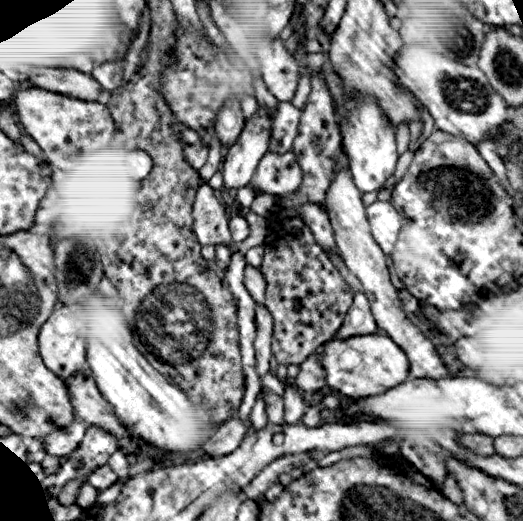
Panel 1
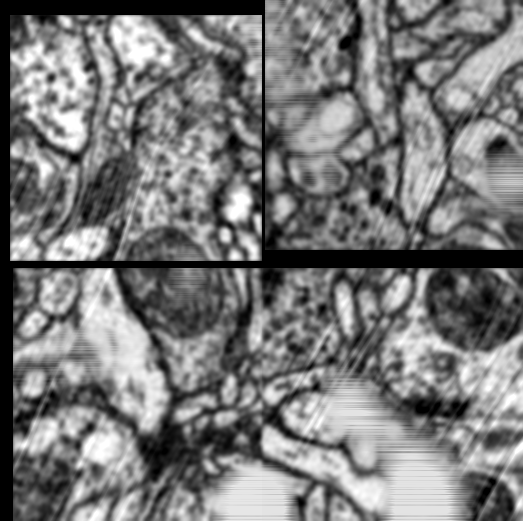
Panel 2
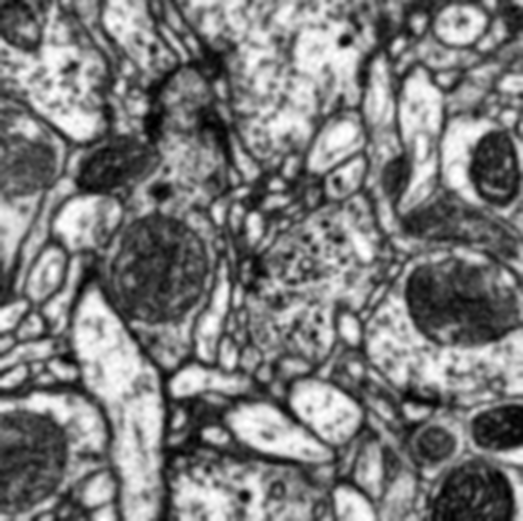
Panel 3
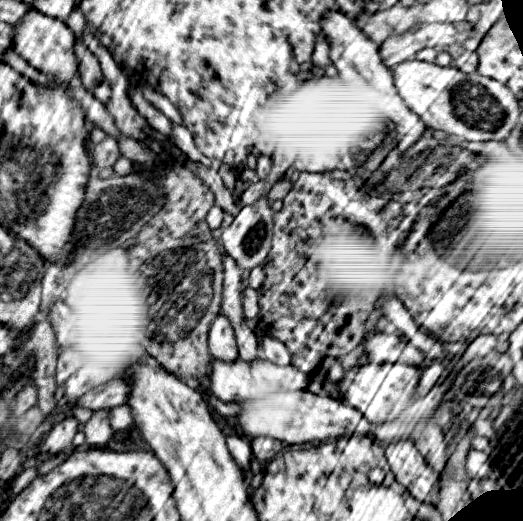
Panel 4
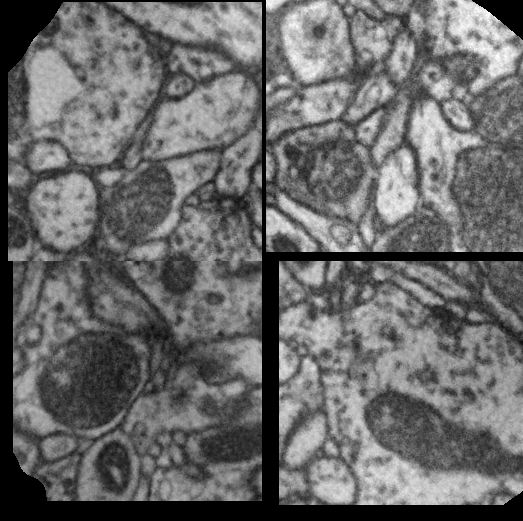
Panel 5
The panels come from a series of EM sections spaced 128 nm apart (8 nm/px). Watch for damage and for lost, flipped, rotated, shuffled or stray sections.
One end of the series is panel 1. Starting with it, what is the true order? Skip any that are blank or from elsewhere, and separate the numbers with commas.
1, 2, 3, 4, 5

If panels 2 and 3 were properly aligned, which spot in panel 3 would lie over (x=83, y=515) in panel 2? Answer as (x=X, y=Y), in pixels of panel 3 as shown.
(x=66, y=481)

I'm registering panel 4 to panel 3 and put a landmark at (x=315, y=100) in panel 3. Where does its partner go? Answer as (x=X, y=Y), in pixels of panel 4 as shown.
(x=257, y=91)

